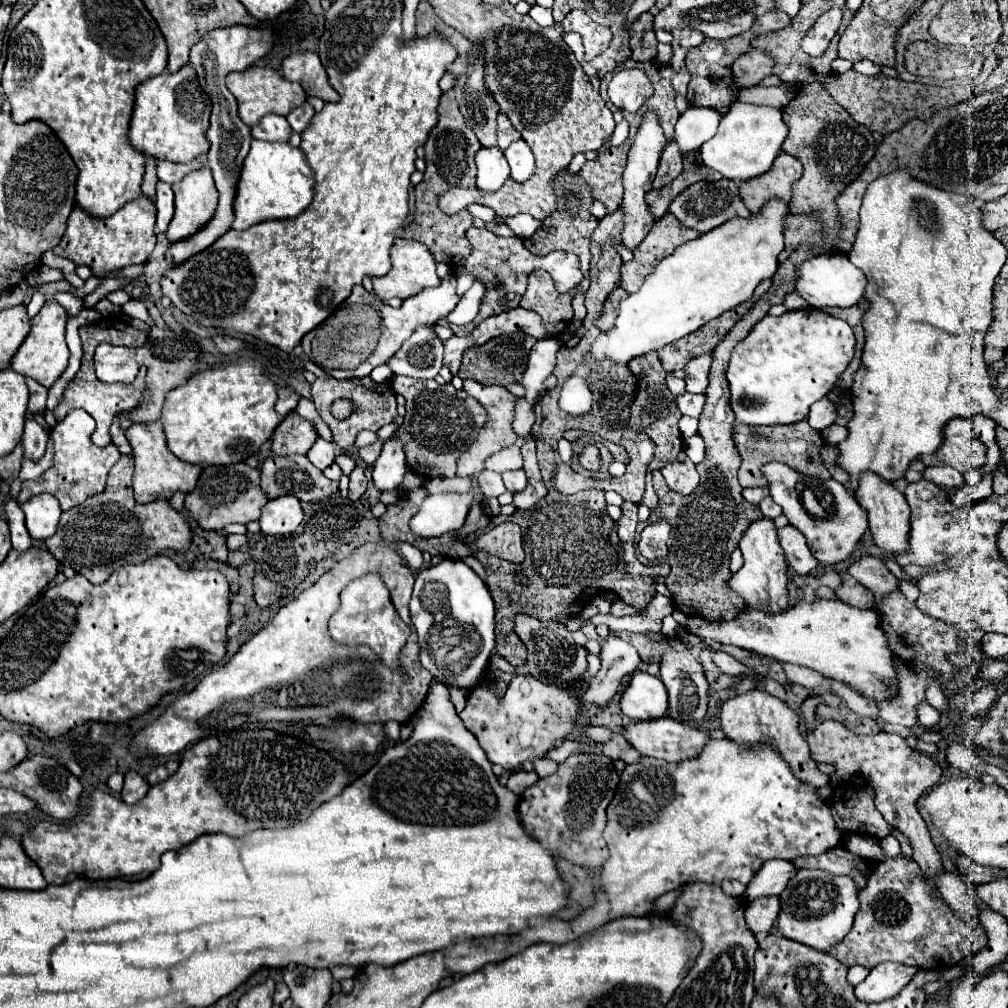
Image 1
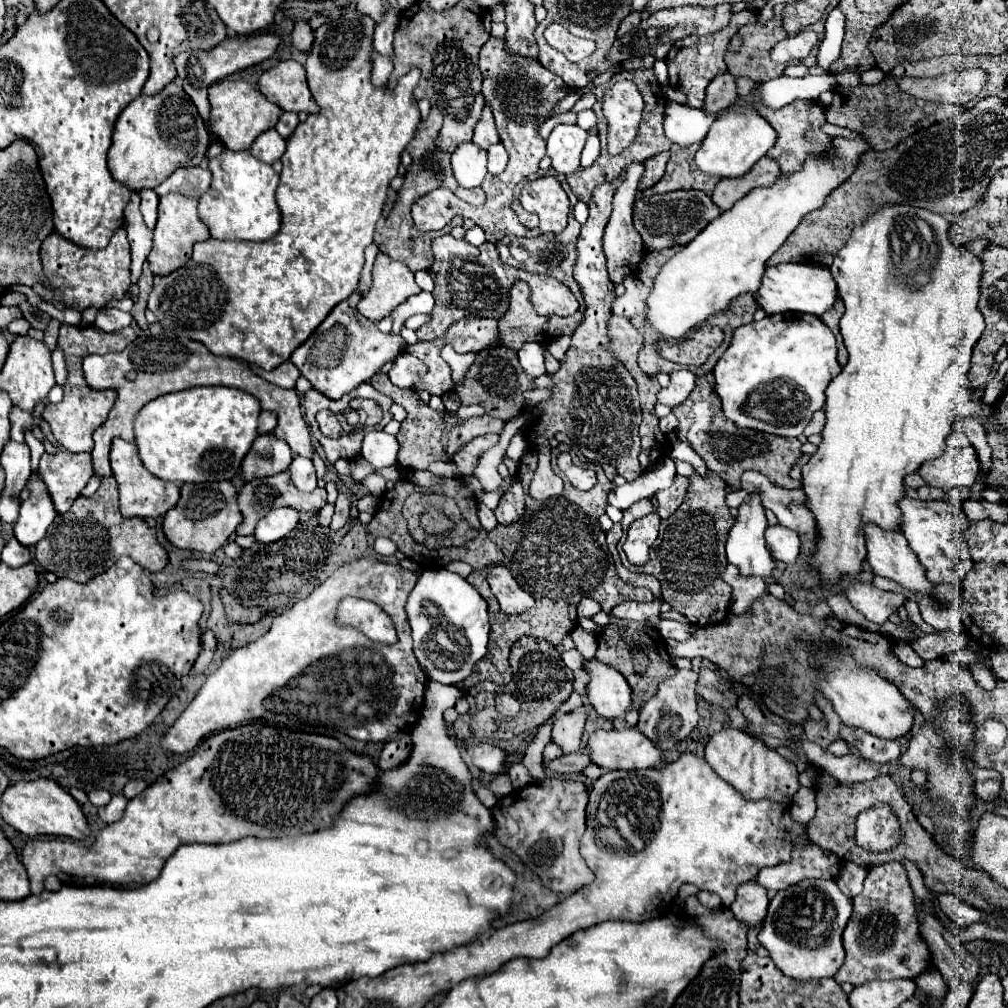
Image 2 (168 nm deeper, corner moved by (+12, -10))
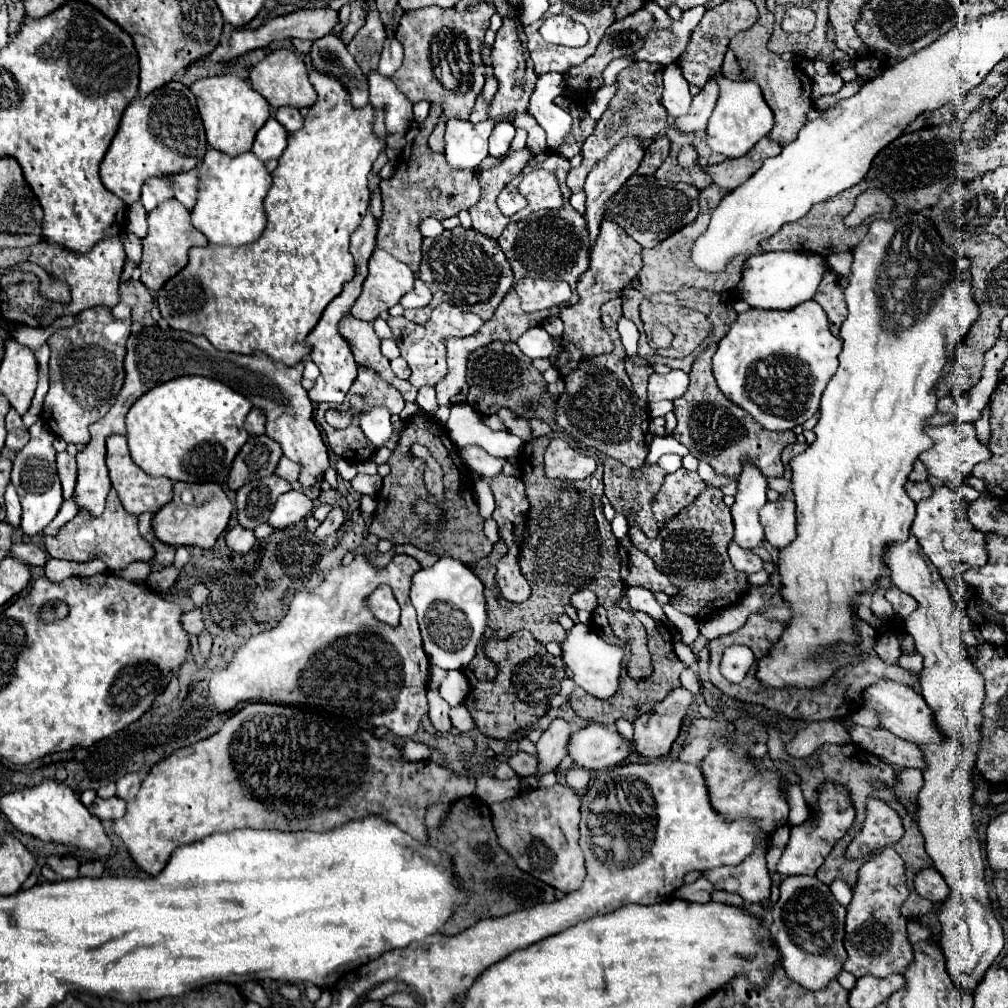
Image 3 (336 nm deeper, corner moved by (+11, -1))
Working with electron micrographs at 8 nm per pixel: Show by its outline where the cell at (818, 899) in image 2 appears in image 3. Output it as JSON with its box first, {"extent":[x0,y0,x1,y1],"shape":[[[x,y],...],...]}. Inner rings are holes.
{"extent":[772,876,846,990],"shape":[[[788,876],[780,886],[780,898],[772,908],[772,938],[778,944],[780,952],[784,954],[782,968],[786,970],[790,980],[796,980],[800,986],[808,990],[826,988],[840,972],[846,960],[844,950],[844,920],[846,908],[842,908],[834,898],[826,884],[822,884],[816,876]]]}

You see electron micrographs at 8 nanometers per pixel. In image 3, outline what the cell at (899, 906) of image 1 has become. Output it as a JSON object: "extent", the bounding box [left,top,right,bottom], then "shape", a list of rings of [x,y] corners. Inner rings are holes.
{"extent":[846,848,912,978],"shape":[[[884,848],[860,868],[854,898],[846,908],[846,972],[854,974],[856,978],[862,978],[866,974],[886,978],[890,974],[904,972],[904,968],[912,962],[912,944],[906,932],[906,918],[900,914],[900,906],[906,898],[908,888],[904,862],[892,848]]]}

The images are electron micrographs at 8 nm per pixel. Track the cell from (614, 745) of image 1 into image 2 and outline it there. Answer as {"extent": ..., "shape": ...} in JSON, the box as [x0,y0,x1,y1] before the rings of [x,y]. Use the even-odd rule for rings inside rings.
{"extent":[547,751,591,773],"shape":[[[579,751],[579,753],[573,753],[573,755],[563,755],[551,763],[547,763],[547,767],[551,771],[557,771],[557,773],[579,773],[583,771],[587,765],[591,765],[591,759],[587,757],[587,753]]]}

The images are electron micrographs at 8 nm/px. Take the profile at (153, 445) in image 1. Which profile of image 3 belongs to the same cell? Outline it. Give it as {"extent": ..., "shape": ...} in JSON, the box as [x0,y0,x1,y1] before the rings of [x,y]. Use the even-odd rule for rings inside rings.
{"extent":[106,436,174,516],"shape":[[[110,436],[106,440],[106,450],[108,450],[106,452],[106,466],[108,466],[110,482],[112,482],[112,488],[118,492],[118,498],[120,498],[126,512],[136,514],[136,516],[142,512],[156,512],[172,500],[172,484],[174,482],[166,480],[166,478],[152,478],[144,470],[136,468],[136,464],[130,458],[126,436]]]}

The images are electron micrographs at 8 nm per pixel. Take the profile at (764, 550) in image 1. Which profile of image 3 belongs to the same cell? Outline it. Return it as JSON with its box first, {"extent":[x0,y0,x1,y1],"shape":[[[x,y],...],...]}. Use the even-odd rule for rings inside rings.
{"extent":[732,464,766,548],"shape":[[[744,464],[738,476],[738,494],[732,506],[734,518],[734,542],[742,548],[756,548],[764,540],[758,512],[766,502],[766,476],[754,466]]]}

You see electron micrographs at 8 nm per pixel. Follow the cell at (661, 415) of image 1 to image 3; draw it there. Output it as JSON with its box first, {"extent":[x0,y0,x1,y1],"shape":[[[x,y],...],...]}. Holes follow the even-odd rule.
{"extent":[626,360,654,400],"shape":[[[630,360],[626,362],[626,370],[628,370],[628,376],[632,380],[632,386],[634,386],[634,392],[638,398],[646,400],[646,384],[648,384],[648,376],[654,372],[652,368],[638,368],[634,366]]]}

